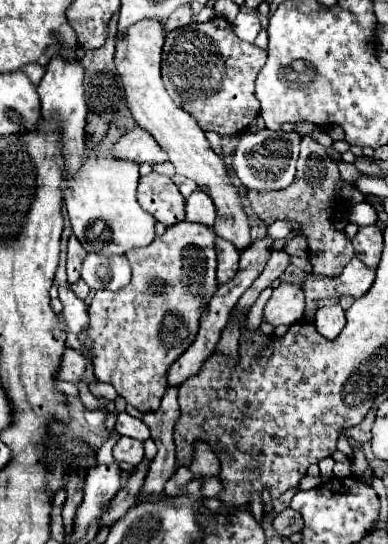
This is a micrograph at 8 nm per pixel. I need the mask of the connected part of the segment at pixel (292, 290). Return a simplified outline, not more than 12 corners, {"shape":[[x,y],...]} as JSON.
{"shape":[[281,282],[263,310],[273,326],[303,318],[301,286]]}

